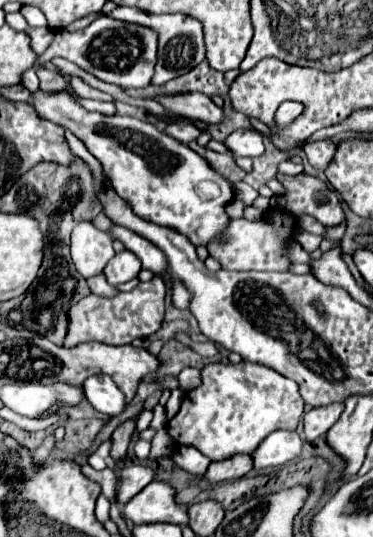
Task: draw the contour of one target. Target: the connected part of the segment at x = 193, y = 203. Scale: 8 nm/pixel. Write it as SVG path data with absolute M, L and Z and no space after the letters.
M40 90L40 94L32 94L32 106L42 118L68 128L86 144L86 148L100 160L114 190L120 198L130 202L140 218L176 228L196 246L206 246L214 236L224 232L228 224L224 206L234 198L232 186L186 144L168 138L164 132L156 130L154 124L138 118L88 112L74 104L66 92L46 94Z

